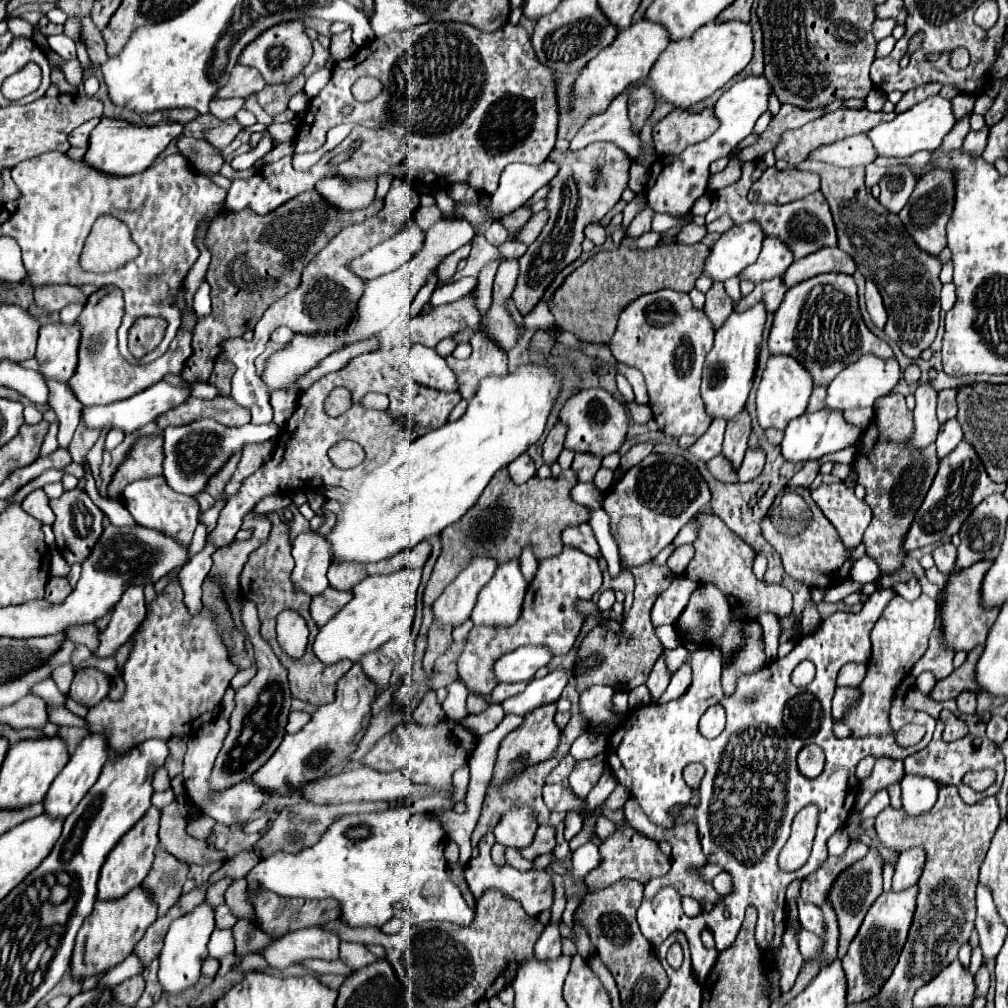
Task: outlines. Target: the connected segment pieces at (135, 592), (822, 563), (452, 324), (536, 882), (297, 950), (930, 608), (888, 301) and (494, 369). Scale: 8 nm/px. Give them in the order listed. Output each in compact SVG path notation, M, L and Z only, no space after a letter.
M133 585L123 593L123 599L117 603L107 629L99 635L99 647L93 651L95 657L111 657L115 651L127 643L127 639L139 629L145 619L145 599L143 587Z
M793 487L811 507L813 519L807 525L807 529L803 529L799 535L787 537L783 533L779 533L773 525L769 515L765 515L765 519L761 521L761 535L775 547L775 551L779 551L783 567L787 571L787 575L791 575L793 579L805 583L807 587L835 587L843 581L847 581L851 575L851 567L857 559L861 559L865 555L865 547L859 545L857 549L847 549L843 545L843 541L839 539L839 533L835 531L835 527L831 527L831 523L827 521L827 517L819 511L819 507L815 505L815 501L811 499L811 491L803 489L803 487Z
M474 295L441 305L429 313L419 313L409 321L409 337L415 343L435 349L437 343L445 337L459 333L461 329L475 327L479 323L480 315L475 307Z
M487 833L481 841L479 841L479 857L473 857L467 867L465 867L465 879L467 879L467 885L471 889L473 895L481 895L485 889L501 889L503 893L511 895L513 899L517 899L525 913L527 915L533 915L537 917L541 911L545 909L551 909L553 905L553 879L547 871L527 871L527 873L521 873L517 869L513 869L511 865L503 865L503 867L497 867L493 861L491 861L491 847L495 843L495 835L493 833Z
M309 927L287 933L265 945L259 955L269 963L271 969L297 965L307 957L321 957L333 961L339 957L339 937L335 931Z
M921 595L917 601L905 601L901 597L895 597L883 609L883 615L879 617L879 621L871 631L873 653L871 653L867 675L859 685L861 701L845 717L845 723L853 729L855 737L863 737L871 733L875 735L891 733L889 707L891 707L893 693L897 685L911 673L911 667L923 657L923 651L927 651L933 623L935 623L935 601L927 595Z
M805 161L799 167L821 175L821 191L831 207L837 229L837 247L849 253L863 277L877 285L889 315L885 333L899 345L905 357L917 361L919 355L933 343L939 327L939 257L921 251L911 235L907 235L907 229L897 215L893 215L893 219L883 219L885 211L879 209L877 203L867 203L871 195L865 187L863 167L841 169L819 161Z
M479 325L475 327L469 343L473 347L469 359L447 361L457 375L459 393L463 399L471 399L471 395L475 395L477 385L483 377L507 375L507 353L501 347L495 347L495 343L491 343L491 339L487 339L487 335L479 331Z

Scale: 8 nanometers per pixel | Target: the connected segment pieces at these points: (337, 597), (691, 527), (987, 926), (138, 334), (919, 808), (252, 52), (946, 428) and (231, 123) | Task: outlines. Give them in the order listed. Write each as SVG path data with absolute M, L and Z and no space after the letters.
M327 587L327 591L323 591L321 595L315 595L311 605L309 605L309 613L311 619L317 623L317 627L323 627L333 615L337 615L349 601L353 599L351 591L337 591L333 587Z
M689 523L687 527L681 529L681 533L677 535L675 539L675 545L683 545L683 543L693 543L695 541L695 535L697 535L697 529L699 529L699 523Z
M978 883L976 888L975 927L979 931L979 943L983 949L985 959L995 959L1003 947L1003 939L1007 937L1007 925L1003 919L999 919L997 907L991 899L991 891L988 887Z
M159 317L137 319L129 331L129 351L133 353L133 357L139 359L149 351L153 351L161 343L165 327L167 323Z
M905 775L901 781L901 789L903 809L909 815L921 815L923 811L929 811L935 805L939 783L921 775Z
M289 21L289 23L275 25L275 27L267 29L265 33L261 33L241 53L239 63L249 65L249 67L257 67L267 85L279 85L279 83L287 85L303 71L303 67L309 63L311 55L313 55L313 47L311 47L311 41L305 33L305 23L303 21Z
M949 419L947 423L941 425L939 429L939 435L937 435L937 455L939 459L943 459L945 455L949 455L963 439L963 431L961 431L961 425L957 419Z
M235 117L226 120L226 124L217 127L217 129L211 129L205 133L205 139L209 139L215 147L219 149L225 149L231 141L233 141L236 135L241 131L242 126Z

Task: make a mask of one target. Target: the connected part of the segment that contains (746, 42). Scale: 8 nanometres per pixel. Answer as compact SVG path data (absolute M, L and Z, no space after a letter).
M715 21L707 23L707 27L699 27L691 39L679 39L679 43L671 43L655 61L645 83L653 93L671 101L675 107L687 109L721 89L731 77L739 75L749 65L751 57L751 25L743 21Z

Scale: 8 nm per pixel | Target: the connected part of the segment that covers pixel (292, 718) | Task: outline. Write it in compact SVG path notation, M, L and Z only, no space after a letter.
M302 711L291 712L286 725L286 732L294 734L299 732L311 719L311 716Z

